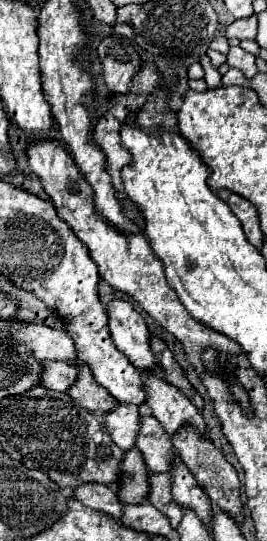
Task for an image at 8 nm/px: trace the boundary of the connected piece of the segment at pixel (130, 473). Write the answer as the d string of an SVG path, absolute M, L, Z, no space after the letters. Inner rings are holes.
M137 448L129 450L123 460L123 486L119 486L119 498L127 504L143 504L149 496L149 470Z

